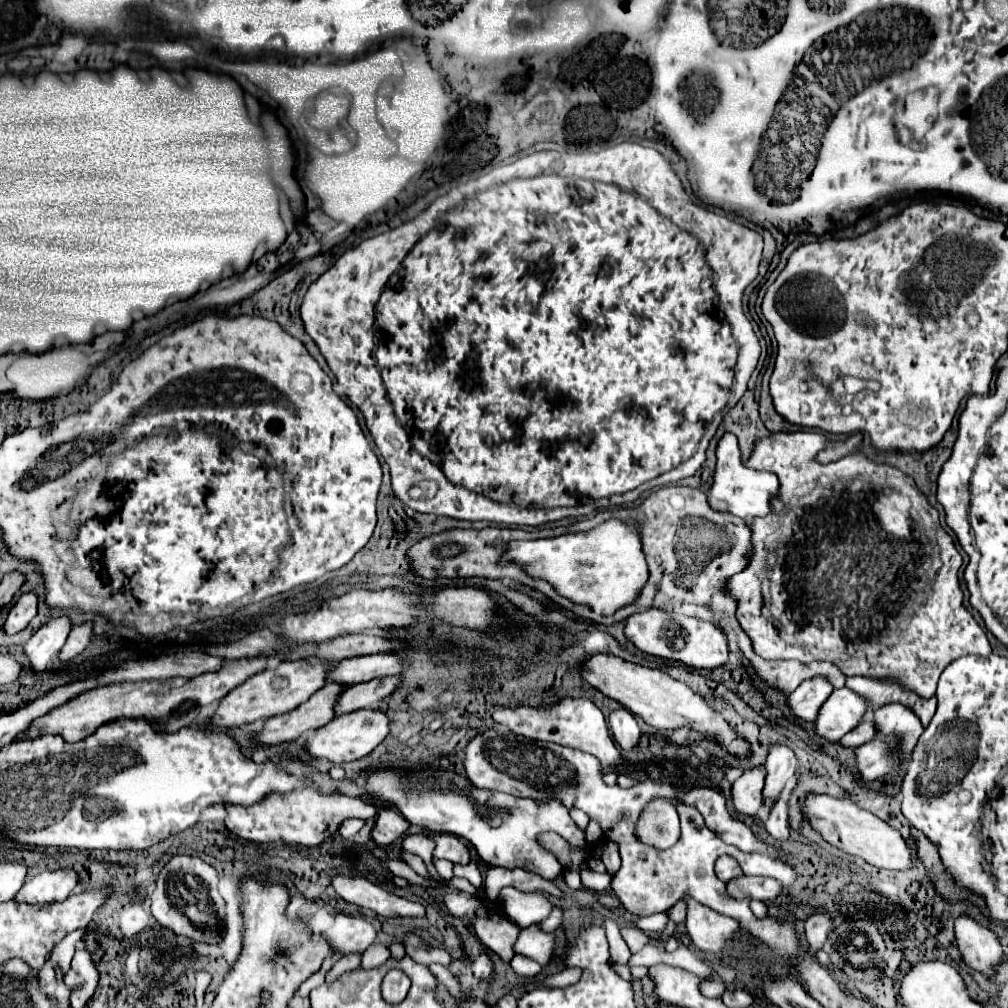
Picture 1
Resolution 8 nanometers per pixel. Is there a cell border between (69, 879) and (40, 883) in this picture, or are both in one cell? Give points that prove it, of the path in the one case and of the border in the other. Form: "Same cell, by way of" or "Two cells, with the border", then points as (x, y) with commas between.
Same cell, by way of (55, 880)

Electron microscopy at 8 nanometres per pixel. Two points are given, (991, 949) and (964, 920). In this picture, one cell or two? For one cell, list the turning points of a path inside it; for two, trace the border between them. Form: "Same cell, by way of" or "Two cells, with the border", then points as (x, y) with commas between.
Same cell, by way of (975, 940)

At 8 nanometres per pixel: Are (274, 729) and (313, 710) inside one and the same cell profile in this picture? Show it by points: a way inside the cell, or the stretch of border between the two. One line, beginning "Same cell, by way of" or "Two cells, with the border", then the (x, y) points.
Same cell, by way of (295, 728)

